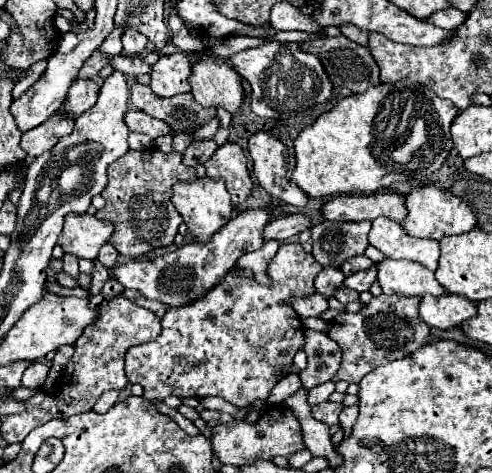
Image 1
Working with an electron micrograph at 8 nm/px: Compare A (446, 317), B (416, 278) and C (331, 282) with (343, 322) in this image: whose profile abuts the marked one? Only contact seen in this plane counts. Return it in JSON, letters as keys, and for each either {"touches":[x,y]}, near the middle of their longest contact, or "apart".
{"A":{"touches":[420,317]},"B":{"touches":[401,294]},"C":"apart"}

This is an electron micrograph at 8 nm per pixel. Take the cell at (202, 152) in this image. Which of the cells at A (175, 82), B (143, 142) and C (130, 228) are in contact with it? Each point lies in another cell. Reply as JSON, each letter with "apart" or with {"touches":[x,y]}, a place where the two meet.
{"A":"apart","B":"apart","C":{"touches":[185,164]}}

